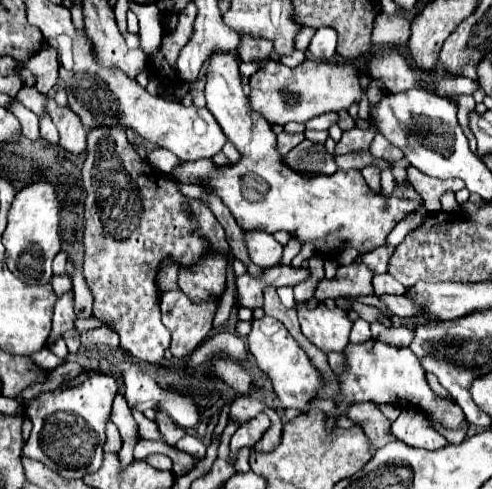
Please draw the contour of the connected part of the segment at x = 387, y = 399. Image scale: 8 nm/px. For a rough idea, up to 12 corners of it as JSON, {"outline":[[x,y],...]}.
{"outline":[[378,339],[344,349],[336,411],[364,401],[418,405],[448,429],[462,409],[438,399],[410,349]]}

